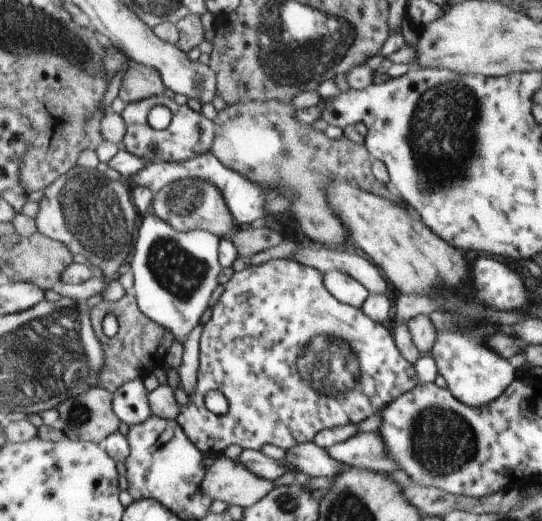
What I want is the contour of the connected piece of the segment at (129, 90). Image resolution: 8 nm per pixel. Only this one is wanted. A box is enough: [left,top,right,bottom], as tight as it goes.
[118,62,167,105]

